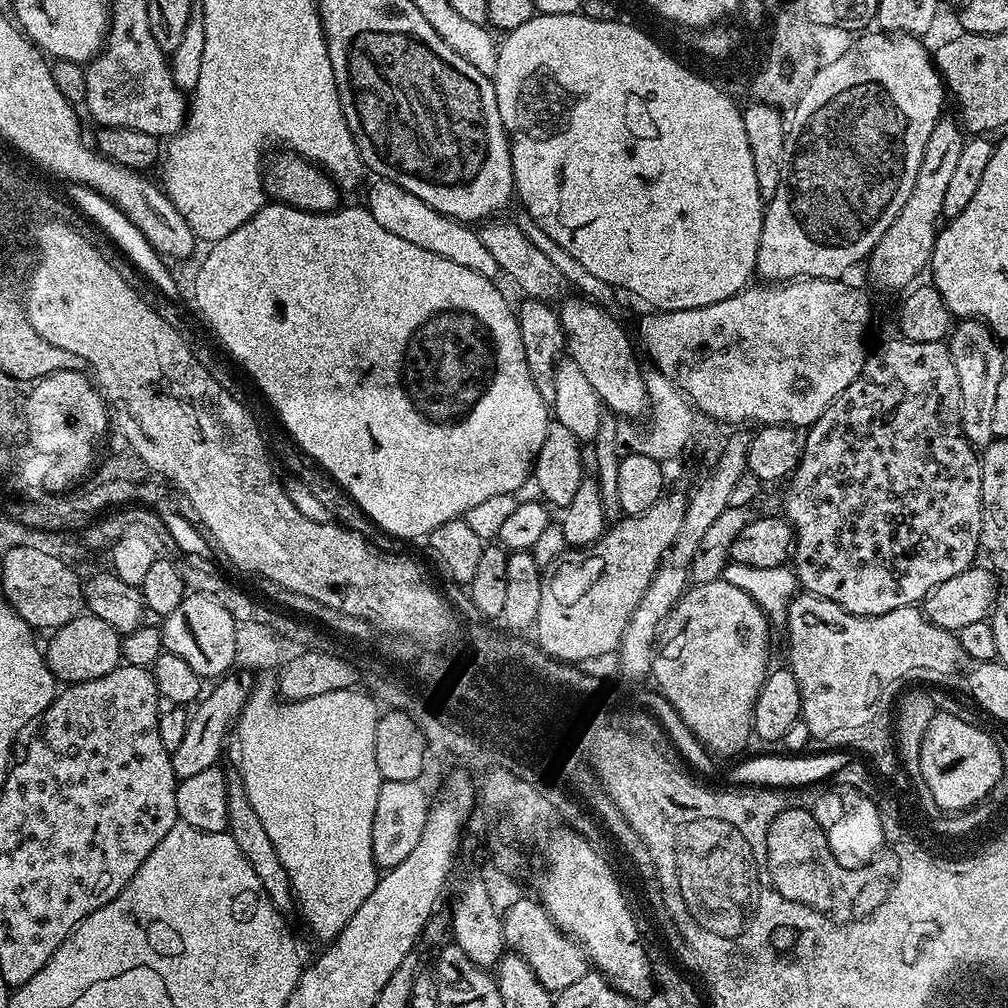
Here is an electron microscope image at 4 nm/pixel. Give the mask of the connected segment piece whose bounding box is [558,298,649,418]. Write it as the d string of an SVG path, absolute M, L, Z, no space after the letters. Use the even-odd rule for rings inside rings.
M587 298L577 299L565 299L558 308L567 355L578 362L578 370L586 374L601 405L609 413L617 412L620 418L643 417L649 411L645 373L640 370L640 364L632 353L632 340L627 330L611 316L611 311Z

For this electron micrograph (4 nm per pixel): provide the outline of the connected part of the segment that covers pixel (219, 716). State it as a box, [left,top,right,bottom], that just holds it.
[171,674,254,781]

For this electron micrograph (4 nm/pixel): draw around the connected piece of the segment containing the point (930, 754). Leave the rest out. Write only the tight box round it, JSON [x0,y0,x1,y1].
[922,712,1006,813]

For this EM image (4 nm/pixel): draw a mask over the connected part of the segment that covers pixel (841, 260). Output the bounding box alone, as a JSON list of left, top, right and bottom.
[755,30,946,282]

